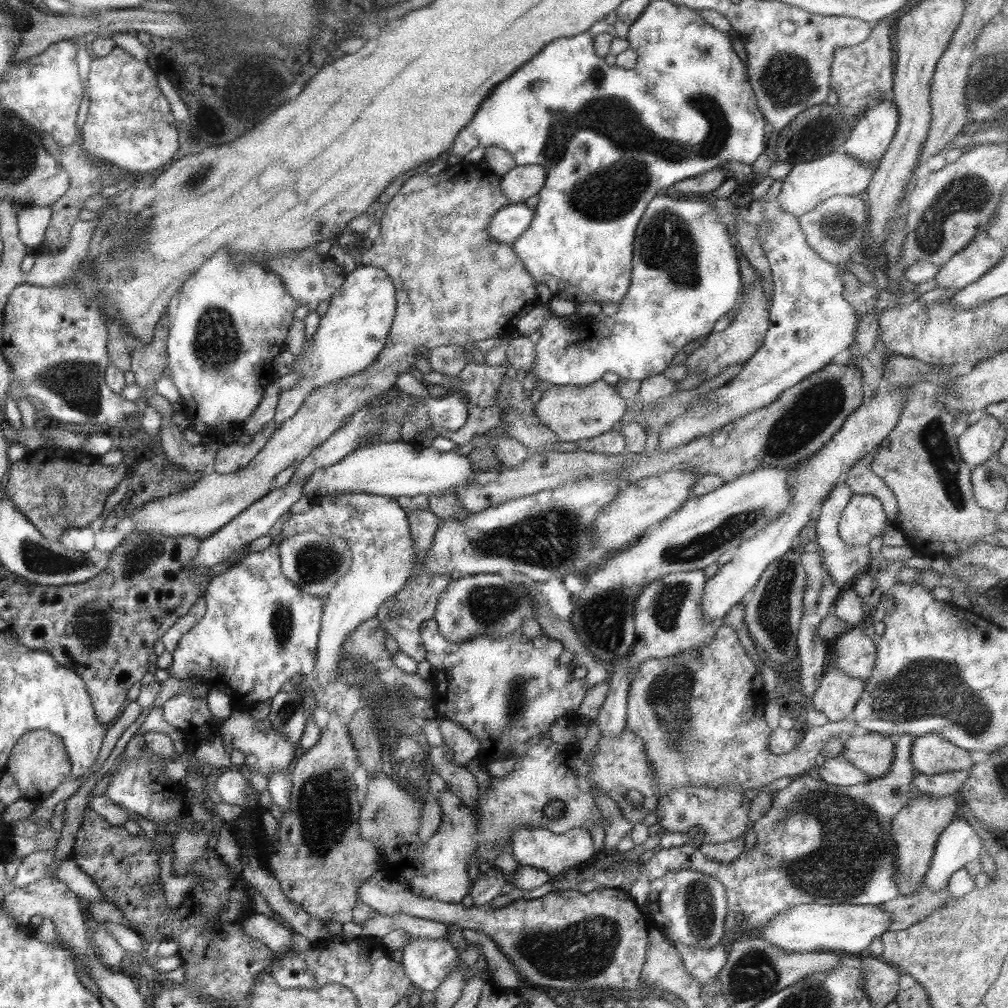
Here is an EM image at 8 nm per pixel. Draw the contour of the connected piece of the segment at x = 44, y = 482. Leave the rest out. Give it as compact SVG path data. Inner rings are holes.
M51 446L28 450L22 459L8 464L4 491L6 497L48 541L59 541L60 535L66 530L87 527L91 520L100 517L105 498L115 490L131 467L130 462L98 464L95 467L83 464L87 464L87 456L83 456L82 450L54 450ZM48 486L59 487L64 501L60 511L54 515L48 513L44 505Z

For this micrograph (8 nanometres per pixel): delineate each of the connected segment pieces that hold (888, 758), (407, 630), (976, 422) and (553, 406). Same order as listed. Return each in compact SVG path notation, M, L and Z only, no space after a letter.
M880 734L853 736L843 741L840 757L869 778L887 774L892 763L894 740Z
M433 572L413 574L411 579L407 579L407 584L403 584L403 588L395 592L395 596L383 602L376 610L374 618L379 622L383 633L395 640L399 651L416 662L423 660L425 656L425 649L420 640L420 625L424 621L432 620L439 594L445 590L445 586L450 581L448 576L433 574Z
M979 412L955 439L960 459L974 469L998 452L1004 439L1004 426L996 418Z
M601 379L583 386L549 386L532 405L536 419L547 427L560 442L577 442L599 436L612 429L613 424L626 412L626 402L616 393L616 388Z

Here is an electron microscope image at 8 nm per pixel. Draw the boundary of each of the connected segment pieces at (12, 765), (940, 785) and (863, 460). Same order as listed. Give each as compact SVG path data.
M39 729L26 732L15 741L6 758L5 768L5 773L10 774L22 797L41 801L47 798L58 784L68 779L70 764L61 739L52 732Z
M955 770L933 776L915 773L912 785L914 790L916 790L916 794L924 794L924 796L939 797L954 795L963 784L965 778L967 778L967 775L968 770Z
M876 450L867 451L859 457L847 470L843 472L839 480L843 481L851 490L853 495L870 494L880 500L885 516L892 521L895 520L898 508L895 497L891 494L890 488L871 472L870 464L875 456Z

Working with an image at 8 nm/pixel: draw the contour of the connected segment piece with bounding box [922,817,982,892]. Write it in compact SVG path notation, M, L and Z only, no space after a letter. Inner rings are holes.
M964 818L953 819L940 833L933 848L926 873L922 878L926 887L935 892L946 888L947 880L955 870L967 862L978 860L981 839Z

